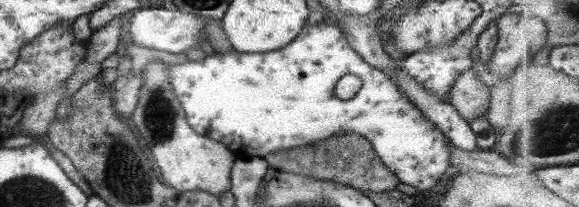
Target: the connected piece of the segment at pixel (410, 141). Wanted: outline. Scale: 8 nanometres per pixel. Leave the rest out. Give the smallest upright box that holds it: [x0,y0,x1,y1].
[168,21,450,190]

